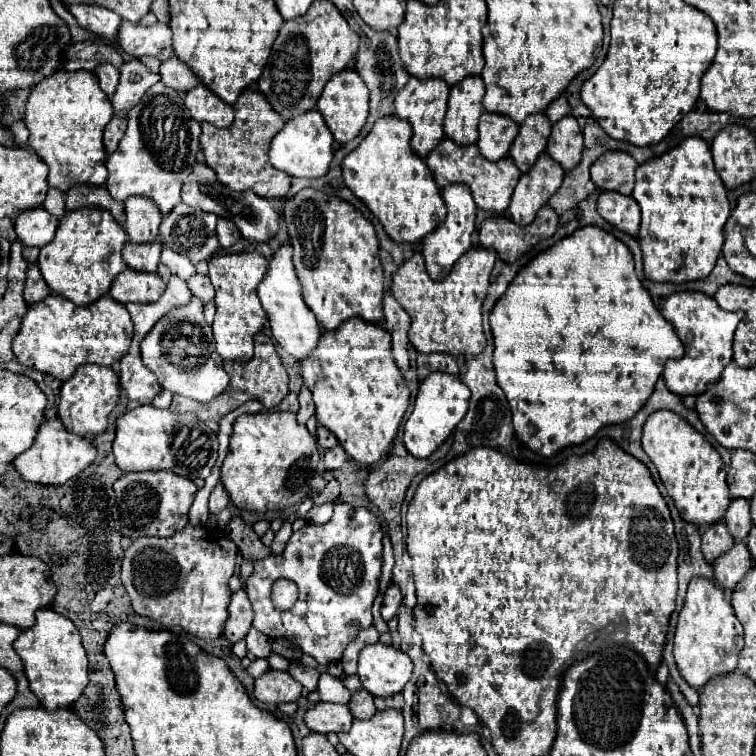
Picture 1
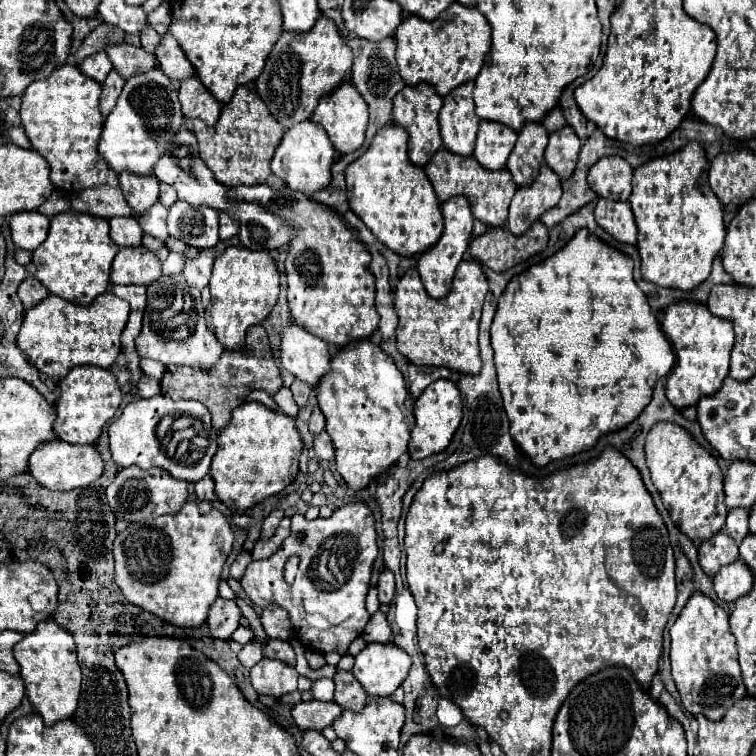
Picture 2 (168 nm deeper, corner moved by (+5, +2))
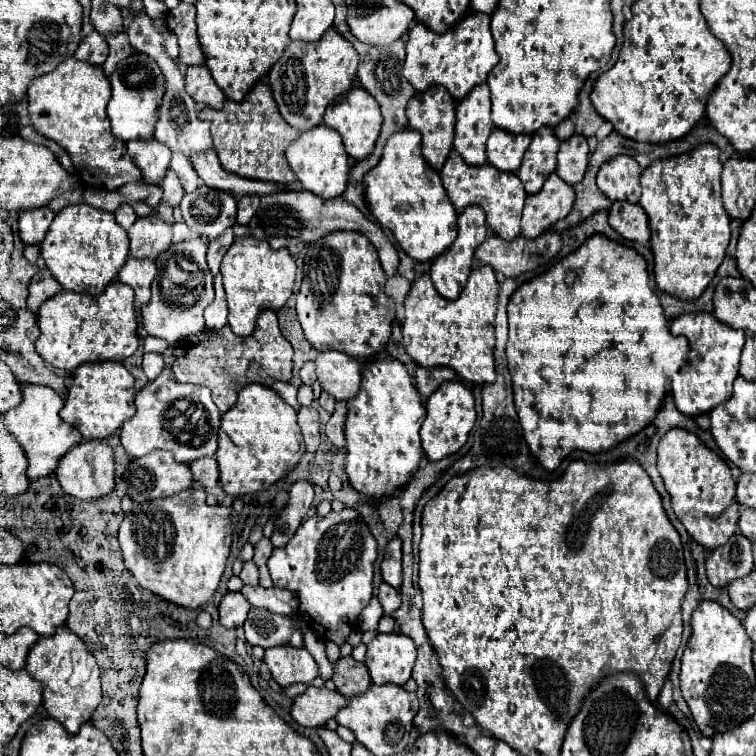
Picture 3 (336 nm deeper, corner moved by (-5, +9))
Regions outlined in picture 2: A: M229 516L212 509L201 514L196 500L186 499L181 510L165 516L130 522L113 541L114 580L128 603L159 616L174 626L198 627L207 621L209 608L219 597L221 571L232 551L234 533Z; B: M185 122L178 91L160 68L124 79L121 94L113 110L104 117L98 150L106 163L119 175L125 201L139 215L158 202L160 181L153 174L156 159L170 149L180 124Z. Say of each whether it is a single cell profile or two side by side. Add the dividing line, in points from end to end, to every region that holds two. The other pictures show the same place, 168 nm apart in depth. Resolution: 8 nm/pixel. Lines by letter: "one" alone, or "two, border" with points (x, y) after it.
A: one
B: two, border (118, 173), (128, 169), (138, 174), (152, 174)

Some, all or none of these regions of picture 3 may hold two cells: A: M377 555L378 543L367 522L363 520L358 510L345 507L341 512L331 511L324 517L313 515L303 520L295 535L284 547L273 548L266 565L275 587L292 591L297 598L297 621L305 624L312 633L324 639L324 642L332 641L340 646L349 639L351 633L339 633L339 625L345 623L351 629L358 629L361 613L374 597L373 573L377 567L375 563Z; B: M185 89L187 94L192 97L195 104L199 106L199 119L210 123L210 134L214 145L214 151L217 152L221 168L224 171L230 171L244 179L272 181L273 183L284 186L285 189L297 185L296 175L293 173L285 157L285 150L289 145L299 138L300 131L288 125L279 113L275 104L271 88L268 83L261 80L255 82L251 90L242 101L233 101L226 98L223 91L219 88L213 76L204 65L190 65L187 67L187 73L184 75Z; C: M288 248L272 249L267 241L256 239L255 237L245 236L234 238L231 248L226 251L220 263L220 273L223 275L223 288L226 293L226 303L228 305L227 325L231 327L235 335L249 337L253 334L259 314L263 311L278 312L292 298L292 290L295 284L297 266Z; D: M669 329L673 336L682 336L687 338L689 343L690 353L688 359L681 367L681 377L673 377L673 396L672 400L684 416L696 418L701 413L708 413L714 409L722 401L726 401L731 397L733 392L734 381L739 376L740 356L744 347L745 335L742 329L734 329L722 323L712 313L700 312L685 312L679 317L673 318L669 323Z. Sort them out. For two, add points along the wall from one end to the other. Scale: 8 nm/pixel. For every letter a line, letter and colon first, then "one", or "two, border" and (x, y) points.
A: one
B: two, border (226, 98), (221, 109), (215, 109), (211, 106), (199, 107)
C: one
D: one

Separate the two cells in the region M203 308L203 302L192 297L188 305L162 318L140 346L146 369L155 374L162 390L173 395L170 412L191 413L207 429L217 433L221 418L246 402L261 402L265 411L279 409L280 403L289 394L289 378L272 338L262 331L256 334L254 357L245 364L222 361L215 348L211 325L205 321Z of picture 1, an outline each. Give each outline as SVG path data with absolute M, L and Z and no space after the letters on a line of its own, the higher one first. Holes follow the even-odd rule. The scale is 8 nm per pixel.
M192 297L188 305L174 310L154 326L142 340L140 351L144 366L155 374L162 390L195 402L210 403L228 388L230 378L216 351L213 331L205 321L203 308L203 302Z
M262 331L256 334L254 338L255 354L249 362L239 364L236 362L223 361L224 368L229 374L230 383L222 395L215 398L210 403L195 402L192 398L173 395L169 410L173 414L191 413L195 415L197 421L202 422L207 429L217 433L219 422L223 416L226 416L232 410L236 410L242 404L249 401L261 402L265 411L274 411L279 409L280 403L285 396L289 394L289 378L287 369L284 367L280 356L278 356L275 342L270 336L266 336Z

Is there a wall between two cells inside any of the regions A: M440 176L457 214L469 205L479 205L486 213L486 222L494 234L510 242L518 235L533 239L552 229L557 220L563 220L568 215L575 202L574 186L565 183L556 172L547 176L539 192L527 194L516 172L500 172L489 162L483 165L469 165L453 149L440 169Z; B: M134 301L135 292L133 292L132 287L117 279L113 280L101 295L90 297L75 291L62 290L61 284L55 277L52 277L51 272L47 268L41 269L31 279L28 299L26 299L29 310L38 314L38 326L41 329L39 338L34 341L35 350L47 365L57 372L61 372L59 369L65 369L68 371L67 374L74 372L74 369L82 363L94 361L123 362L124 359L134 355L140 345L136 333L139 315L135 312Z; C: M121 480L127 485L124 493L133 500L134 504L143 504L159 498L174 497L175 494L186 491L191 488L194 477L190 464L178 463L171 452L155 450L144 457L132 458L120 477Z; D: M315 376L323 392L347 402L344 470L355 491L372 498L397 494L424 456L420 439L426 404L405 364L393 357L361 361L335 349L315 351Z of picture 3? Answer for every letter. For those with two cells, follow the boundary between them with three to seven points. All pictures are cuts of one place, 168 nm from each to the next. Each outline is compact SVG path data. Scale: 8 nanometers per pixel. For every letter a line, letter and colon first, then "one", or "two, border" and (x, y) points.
A: two, border (527, 194), (521, 210), (520, 234)
B: two, border (61, 290), (49, 297), (39, 307), (38, 313)
C: one
D: two, border (363, 361), (360, 371), (359, 390), (347, 401)

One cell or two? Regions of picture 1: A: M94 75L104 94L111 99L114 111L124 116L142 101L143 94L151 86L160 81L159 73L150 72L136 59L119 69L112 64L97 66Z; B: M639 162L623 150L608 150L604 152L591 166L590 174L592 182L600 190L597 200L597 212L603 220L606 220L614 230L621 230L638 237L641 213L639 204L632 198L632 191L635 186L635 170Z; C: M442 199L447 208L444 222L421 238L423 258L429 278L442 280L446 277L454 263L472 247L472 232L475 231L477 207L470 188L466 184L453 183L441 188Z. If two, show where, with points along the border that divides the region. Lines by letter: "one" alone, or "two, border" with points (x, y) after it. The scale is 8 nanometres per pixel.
A: two, border (119, 69), (119, 81), (111, 99)
B: two, border (600, 191), (613, 190), (631, 195)
C: one

